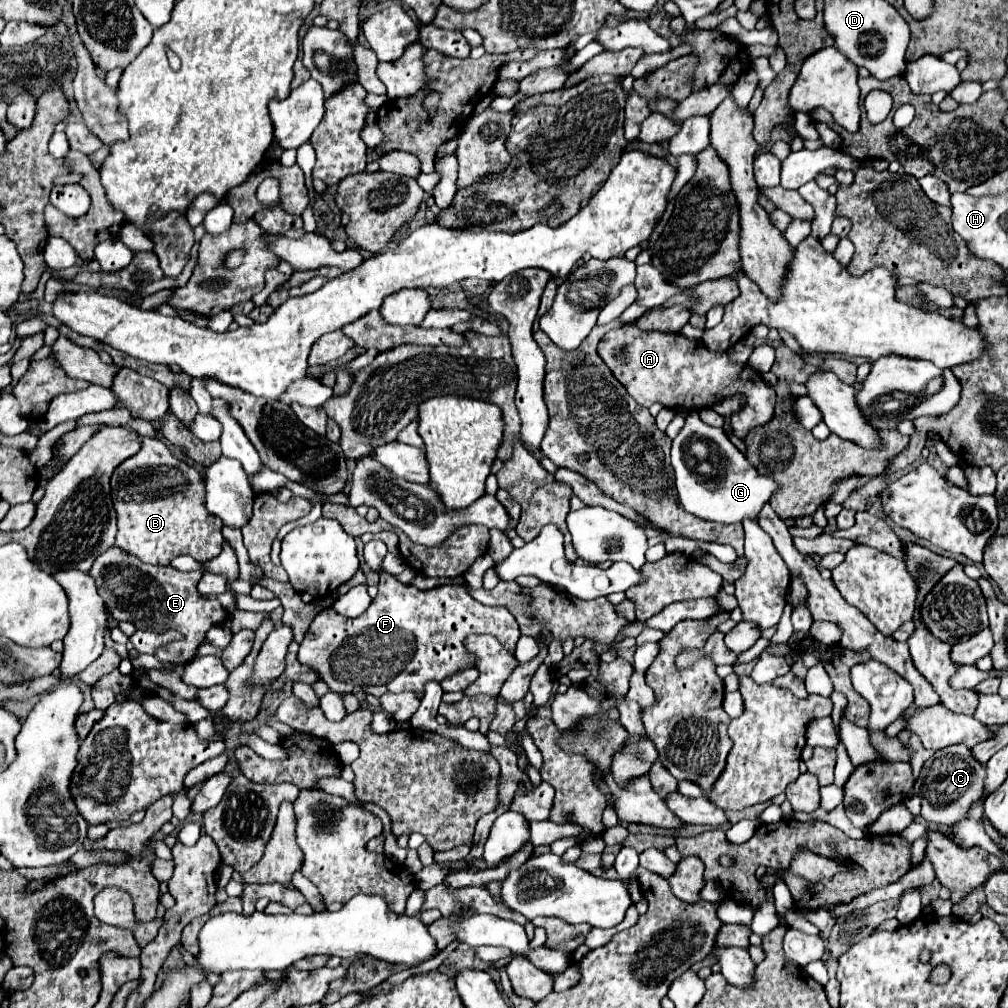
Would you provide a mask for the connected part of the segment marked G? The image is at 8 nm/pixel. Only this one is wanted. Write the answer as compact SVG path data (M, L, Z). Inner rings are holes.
M697 413L687 415L685 427L673 439L671 465L675 471L675 487L683 509L705 521L741 523L743 519L757 519L763 505L769 503L769 499L779 491L779 483L767 475L761 475L747 461L747 457L729 441L723 429L705 425ZM703 461L711 463L719 471L719 475L703 477L697 471L697 465Z

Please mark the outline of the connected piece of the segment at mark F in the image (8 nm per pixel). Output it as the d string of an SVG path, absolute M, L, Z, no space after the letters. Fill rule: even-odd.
M383 573L379 581L377 597L371 601L369 609L357 619L345 619L337 615L331 607L323 609L317 615L317 619L313 619L301 643L299 661L307 667L317 669L319 677L335 693L353 693L353 695L371 693L375 697L381 697L383 693L389 693L389 691L391 693L423 691L429 679L443 681L445 677L465 667L473 667L473 655L465 653L465 645L463 645L463 639L469 633L495 635L509 651L515 651L515 643L519 639L517 621L505 607L487 607L487 605L477 603L463 585L451 583L451 585L441 585L429 591L421 591L413 585L399 583L389 573Z

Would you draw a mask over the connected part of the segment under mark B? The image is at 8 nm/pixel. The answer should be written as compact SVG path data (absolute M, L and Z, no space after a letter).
M143 437L141 451L125 459L113 471L111 497L119 525L115 547L125 551L127 555L133 555L143 563L151 563L151 565L169 565L179 555L191 555L195 561L205 563L221 553L221 547L225 543L221 535L223 523L215 515L209 515L205 511L205 481L201 473L193 465L173 457L163 441L153 437Z

